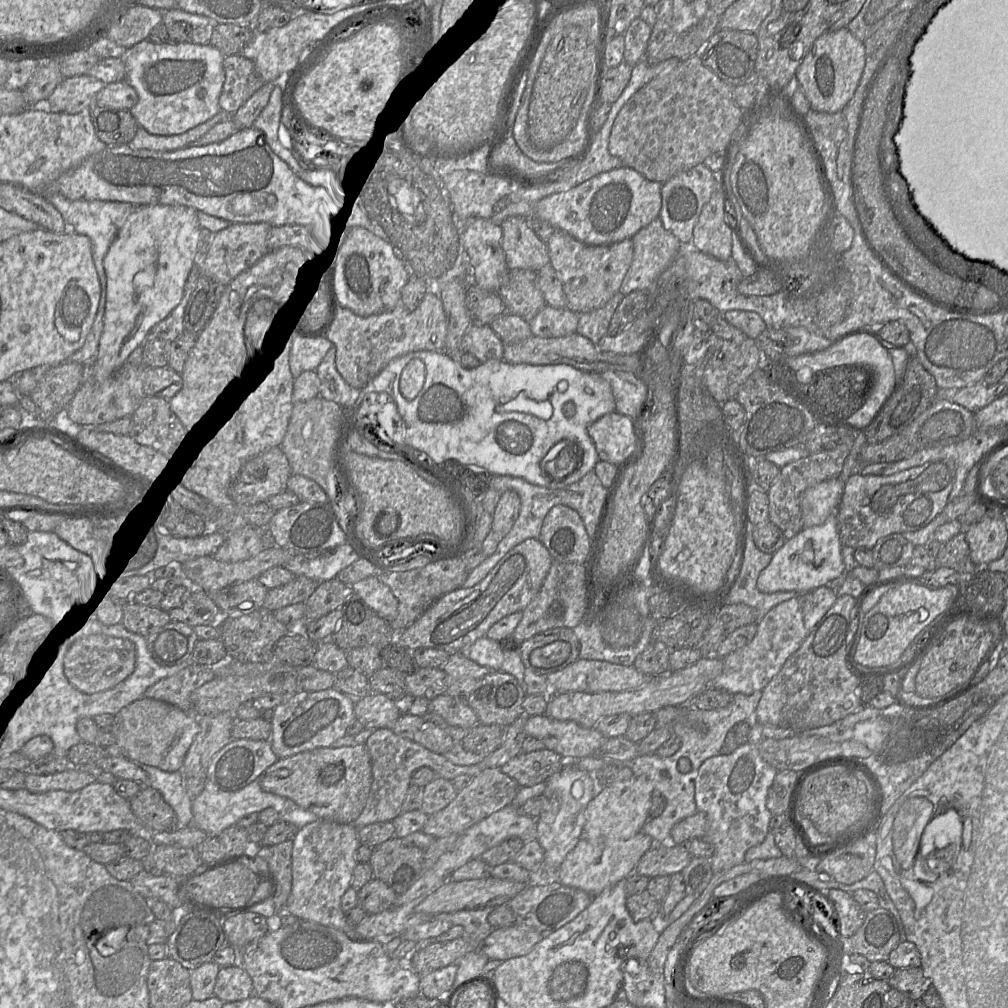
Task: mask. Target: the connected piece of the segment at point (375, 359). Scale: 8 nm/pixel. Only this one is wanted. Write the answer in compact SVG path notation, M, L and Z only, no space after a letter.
M427 291L414 311L403 306L373 316L359 316L348 308L336 315L332 326L332 341L337 353L337 370L353 388L361 390L378 377L398 358L418 351L444 352L447 322L441 299Z

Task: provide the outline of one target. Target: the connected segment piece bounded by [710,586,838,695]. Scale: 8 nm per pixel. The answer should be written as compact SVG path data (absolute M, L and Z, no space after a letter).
M821 586L772 608L757 622L758 629L753 640L723 658L722 673L711 682L710 688L723 689L732 695L751 695L756 691L762 691L780 672L787 659L800 648L837 598L834 590L828 586Z

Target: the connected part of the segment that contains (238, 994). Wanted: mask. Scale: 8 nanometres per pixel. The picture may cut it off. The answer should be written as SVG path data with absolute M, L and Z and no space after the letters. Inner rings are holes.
M241 965L219 969L214 985L214 996L223 1003L244 1000L253 994L252 980Z

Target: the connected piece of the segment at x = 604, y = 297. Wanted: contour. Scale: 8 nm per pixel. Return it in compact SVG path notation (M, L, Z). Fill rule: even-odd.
M555 230L546 244L550 264L562 282L568 309L579 315L604 306L620 290L634 254L632 238L610 245L590 246Z

